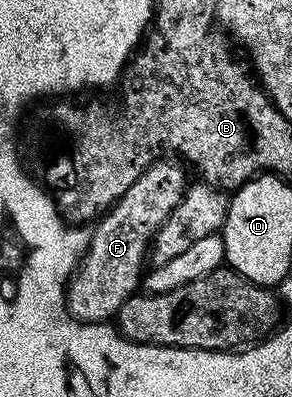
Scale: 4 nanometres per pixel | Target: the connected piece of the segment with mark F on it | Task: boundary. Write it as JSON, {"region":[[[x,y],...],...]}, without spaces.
{"region":[[[174,159],[155,160],[154,164],[149,165],[140,175],[140,179],[136,179],[136,183],[132,183],[132,187],[128,187],[128,191],[124,191],[122,198],[115,205],[110,206],[102,214],[97,224],[93,226],[95,229],[94,234],[90,237],[90,246],[87,249],[85,246],[77,268],[64,289],[64,304],[70,310],[71,317],[75,317],[78,322],[109,322],[117,314],[119,307],[129,297],[133,297],[139,292],[140,282],[144,276],[142,260],[145,257],[147,260],[148,254],[152,249],[154,237],[168,219],[168,215],[172,215],[172,211],[180,203],[183,193],[188,188],[186,173],[177,163],[179,164]]]}

